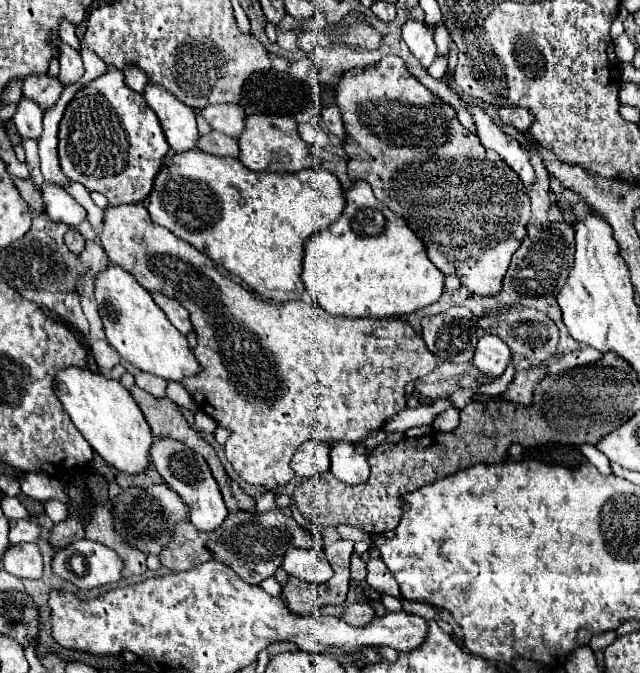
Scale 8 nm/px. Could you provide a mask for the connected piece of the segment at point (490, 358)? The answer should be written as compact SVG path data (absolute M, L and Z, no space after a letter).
M484 335L478 339L478 347L470 363L488 377L500 377L508 361L510 361L510 349L506 347L506 343L502 343L496 335Z

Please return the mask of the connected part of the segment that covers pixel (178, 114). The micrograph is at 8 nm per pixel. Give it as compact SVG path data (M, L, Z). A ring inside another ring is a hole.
M152 81L146 83L142 97L146 99L148 107L156 113L168 145L176 153L194 149L194 143L200 137L198 129L196 129L194 111L190 107L186 107L182 101L178 101L162 85L156 85Z

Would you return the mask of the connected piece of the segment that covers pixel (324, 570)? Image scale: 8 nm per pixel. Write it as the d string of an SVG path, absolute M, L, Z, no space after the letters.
M288 549L284 555L282 569L286 571L286 575L312 585L322 585L334 575L324 551L312 549Z

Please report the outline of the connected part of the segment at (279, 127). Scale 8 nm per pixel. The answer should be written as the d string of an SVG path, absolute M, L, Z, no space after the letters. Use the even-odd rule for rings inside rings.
M248 115L244 129L238 137L240 147L240 163L246 165L252 171L300 171L314 167L314 161L310 157L310 151L302 137L298 135L298 125L294 117L286 115Z

